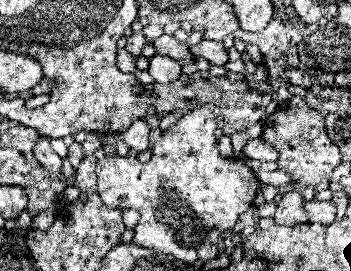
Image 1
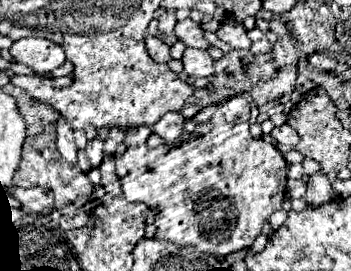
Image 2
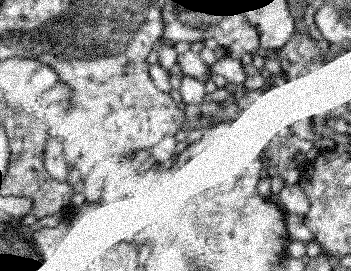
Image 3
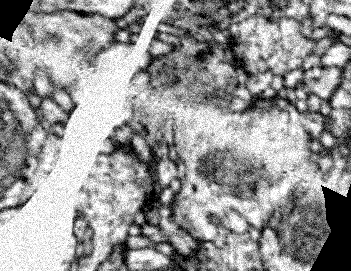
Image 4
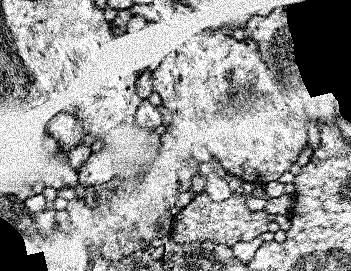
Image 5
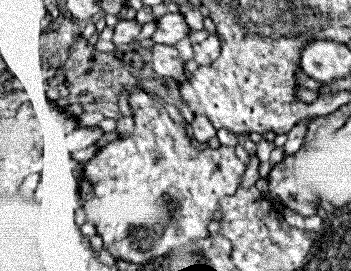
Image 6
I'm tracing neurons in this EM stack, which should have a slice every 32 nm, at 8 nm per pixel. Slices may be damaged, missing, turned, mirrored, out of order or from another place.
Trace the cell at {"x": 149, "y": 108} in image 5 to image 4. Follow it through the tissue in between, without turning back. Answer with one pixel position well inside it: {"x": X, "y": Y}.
{"x": 166, "y": 171}

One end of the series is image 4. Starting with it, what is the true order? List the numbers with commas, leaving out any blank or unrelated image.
4, 1, 3, 2, 6, 5

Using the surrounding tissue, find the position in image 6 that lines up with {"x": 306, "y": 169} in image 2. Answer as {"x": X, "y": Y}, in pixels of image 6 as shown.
{"x": 30, "y": 191}

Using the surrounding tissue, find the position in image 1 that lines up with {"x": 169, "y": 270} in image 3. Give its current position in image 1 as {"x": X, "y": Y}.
{"x": 157, "y": 240}

